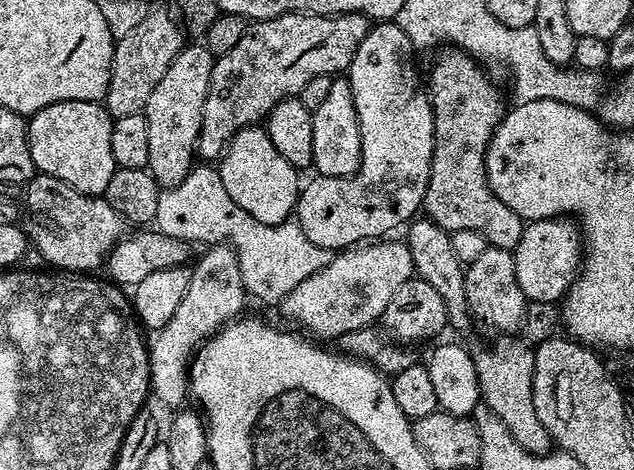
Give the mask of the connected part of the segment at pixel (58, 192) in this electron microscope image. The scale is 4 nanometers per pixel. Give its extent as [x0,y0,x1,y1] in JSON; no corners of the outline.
[22,173,126,274]

